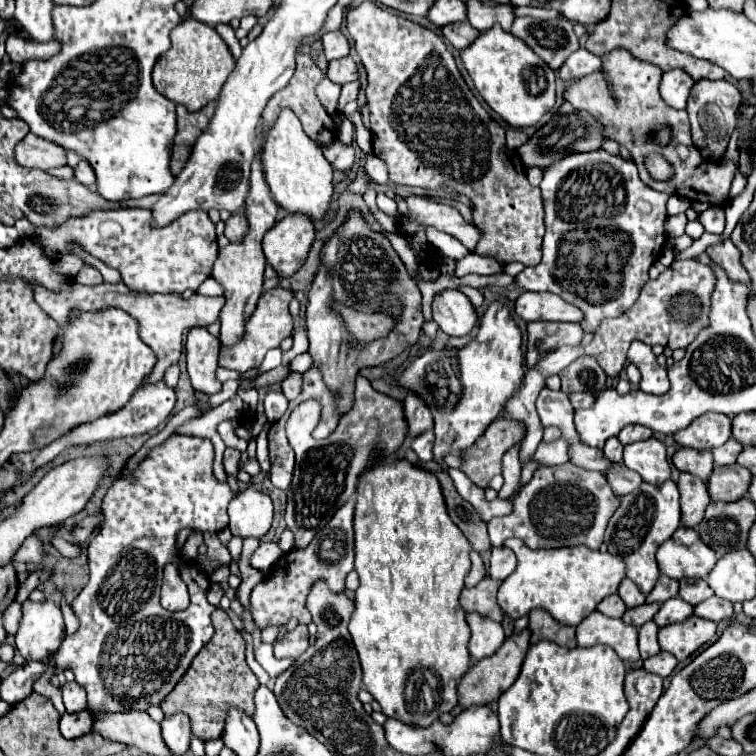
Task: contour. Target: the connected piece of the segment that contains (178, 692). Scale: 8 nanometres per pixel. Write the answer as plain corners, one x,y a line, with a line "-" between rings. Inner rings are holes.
216,608
212,612
212,624
216,630
212,640
202,648
202,652
198,652
186,676
182,676
182,680
178,682
178,688
174,688
174,692
170,692
170,696
166,696
166,700
160,706
166,712
166,716
172,716
180,710
188,714
194,736
204,742
222,736
230,708
240,708
248,716
254,716
254,692
260,686
254,672
246,664
246,640
240,634
240,630
234,628
234,624
222,608

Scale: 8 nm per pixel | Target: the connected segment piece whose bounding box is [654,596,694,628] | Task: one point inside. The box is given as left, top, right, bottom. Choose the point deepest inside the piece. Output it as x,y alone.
673,610

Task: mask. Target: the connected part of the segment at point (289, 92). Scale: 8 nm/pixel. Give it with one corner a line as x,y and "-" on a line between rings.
298,52
296,72
294,72
292,80
288,82
286,88
282,88
280,92
276,92
276,94
268,100
268,104
266,104
266,108
264,108
264,114
262,114
264,124
262,124
262,134
260,134
260,140
258,140
258,148
260,148
260,144
262,144
262,138
264,138
266,130
270,128
270,124
274,124
274,120
276,120
276,116
278,116
278,112
280,112
282,108
294,110
294,114
296,114
296,116
300,118
300,122
302,122
304,132
306,132
312,140
316,140
316,142
322,144
322,146
328,144
328,142
332,142
332,136
334,136
334,122
332,122
332,118
328,116
328,112
324,110
324,106
320,104
318,96
316,96
316,86
318,86
320,80
324,80
324,78
326,78
326,74
314,64
314,60
312,60
308,54

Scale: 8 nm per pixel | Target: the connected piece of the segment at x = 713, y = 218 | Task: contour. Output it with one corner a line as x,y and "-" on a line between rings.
710,206
708,210
704,210
698,220
704,224
706,232
712,232
712,234
722,234
724,230
724,224
726,224
726,218
724,218
724,208
718,208
718,206

